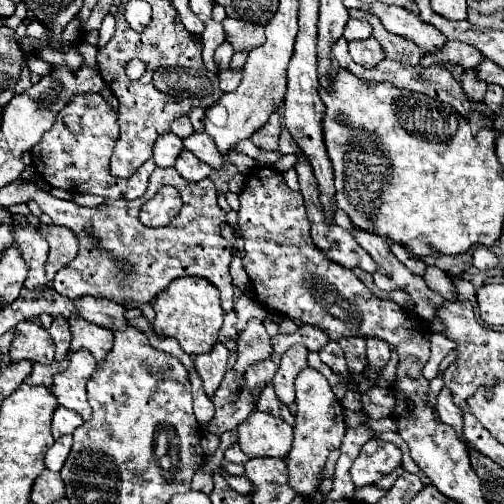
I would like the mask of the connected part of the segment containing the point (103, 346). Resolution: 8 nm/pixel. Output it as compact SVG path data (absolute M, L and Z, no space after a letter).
M72 314L70 328L72 328L72 344L70 344L72 352L90 350L98 362L102 358L106 358L106 354L110 352L110 346L112 346L112 338L114 338L112 330L92 324L92 322L80 318L78 314Z

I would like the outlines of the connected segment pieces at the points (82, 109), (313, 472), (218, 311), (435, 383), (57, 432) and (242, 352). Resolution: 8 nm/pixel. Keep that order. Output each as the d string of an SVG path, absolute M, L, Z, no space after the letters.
M78 94L60 112L54 126L42 136L42 140L30 150L32 164L40 178L50 186L62 188L70 194L96 194L104 198L142 198L148 186L148 178L156 168L150 158L130 178L116 178L110 174L110 156L118 140L116 112L100 94Z
M311 367L300 372L296 378L296 404L298 404L298 412L296 412L296 426L294 426L294 444L286 458L288 480L290 480L288 484L298 496L308 498L316 494L320 488L324 462L328 454L340 448L344 440L344 434L346 434L344 408L334 396L328 380Z
M184 276L170 282L170 286L154 298L152 306L156 310L156 320L152 322L152 328L156 332L176 338L184 352L202 354L216 344L224 312L220 306L220 290L206 278Z
M438 372L436 374L436 378L430 382L430 406L436 410L436 396L438 396L438 392L444 388L444 378L442 378L442 374Z
M58 406L54 416L52 416L52 436L60 438L64 434L72 434L80 424L82 424L82 416L74 410L68 410L64 406Z
M252 318L246 326L246 330L240 334L238 340L238 360L234 364L234 370L244 376L246 368L260 362L260 360L268 360L272 356L272 344L270 344L270 336L266 334L264 322L258 318Z

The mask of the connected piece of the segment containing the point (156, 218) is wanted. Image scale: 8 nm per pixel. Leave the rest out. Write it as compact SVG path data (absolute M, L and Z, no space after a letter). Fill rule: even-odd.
M164 186L152 200L140 210L140 222L146 226L166 226L182 208L182 200L176 188Z

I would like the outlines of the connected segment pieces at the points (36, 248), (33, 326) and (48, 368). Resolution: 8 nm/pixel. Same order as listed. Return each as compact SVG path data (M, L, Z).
M28 216L30 226L28 228L18 228L14 226L14 238L16 238L16 246L22 252L22 258L26 258L28 264L28 278L24 282L24 286L28 290L38 290L38 288L46 288L48 280L46 280L46 254L48 254L48 242L44 238L38 238L38 224L40 220L34 216Z
M24 320L16 326L16 340L12 340L10 346L10 358L12 362L18 362L22 358L30 362L50 362L54 360L54 342L48 334L48 330L38 324L36 320Z
M50 362L50 364L34 364L32 366L32 374L26 378L28 384L44 384L44 386L52 386L52 376L60 372L58 362Z

